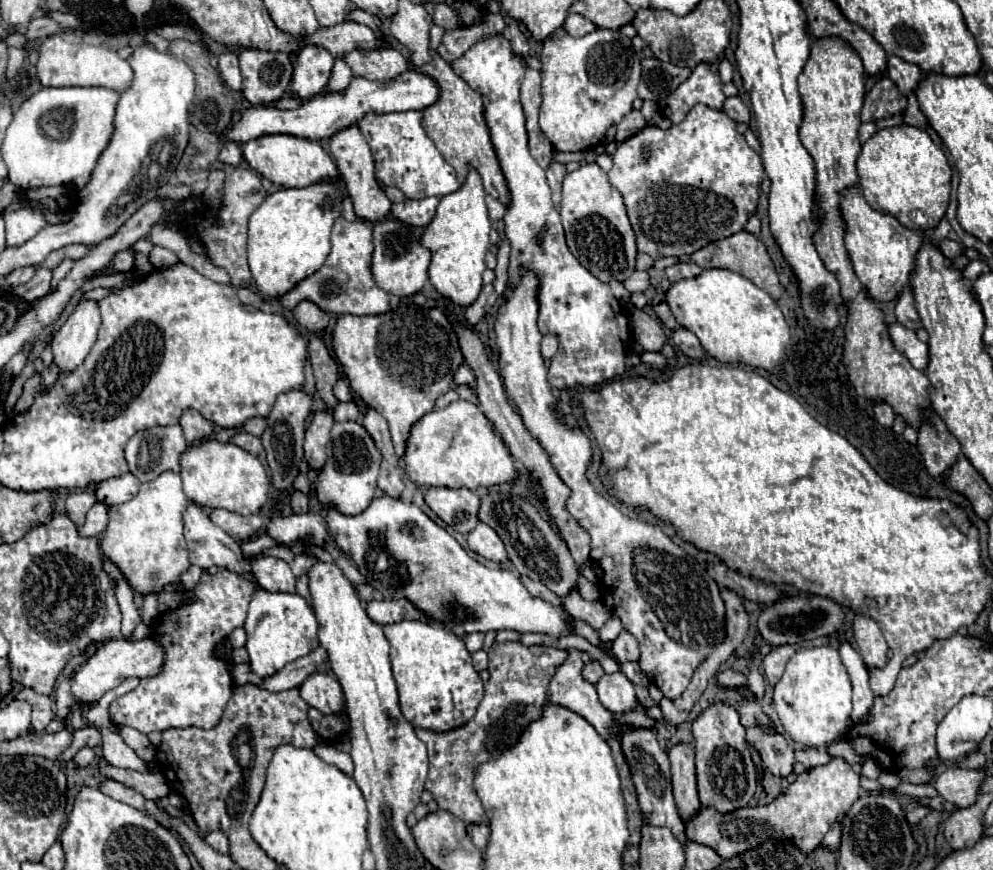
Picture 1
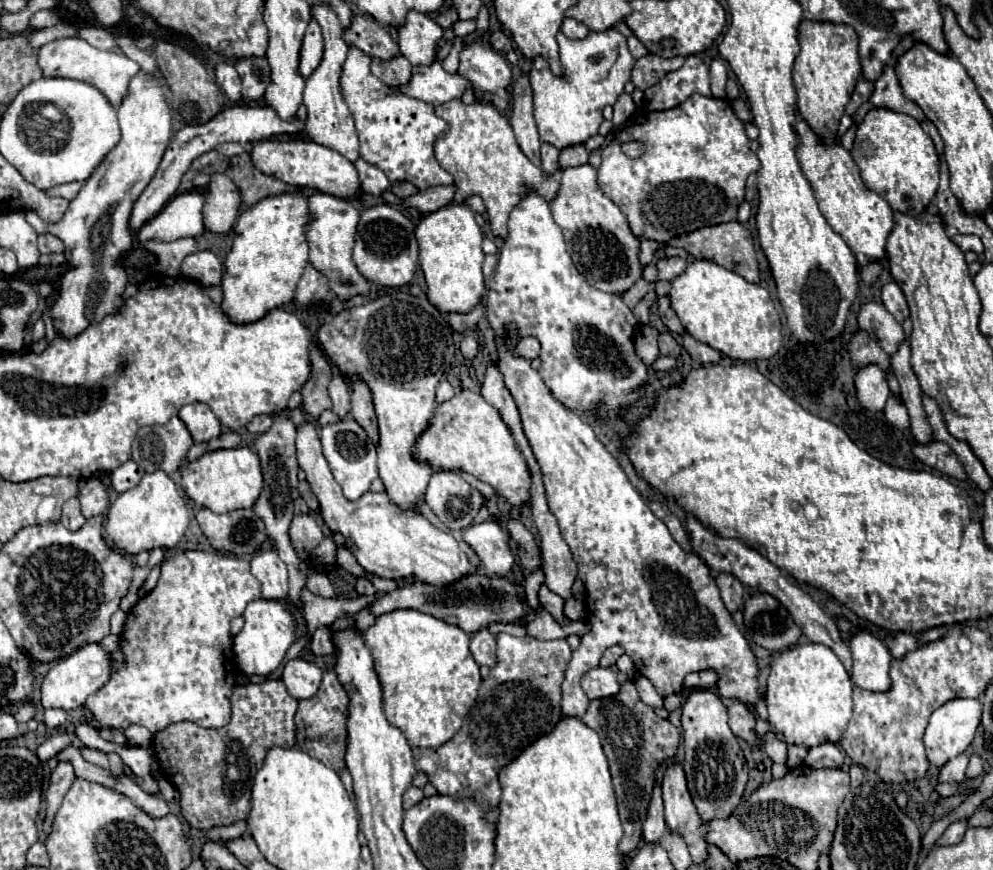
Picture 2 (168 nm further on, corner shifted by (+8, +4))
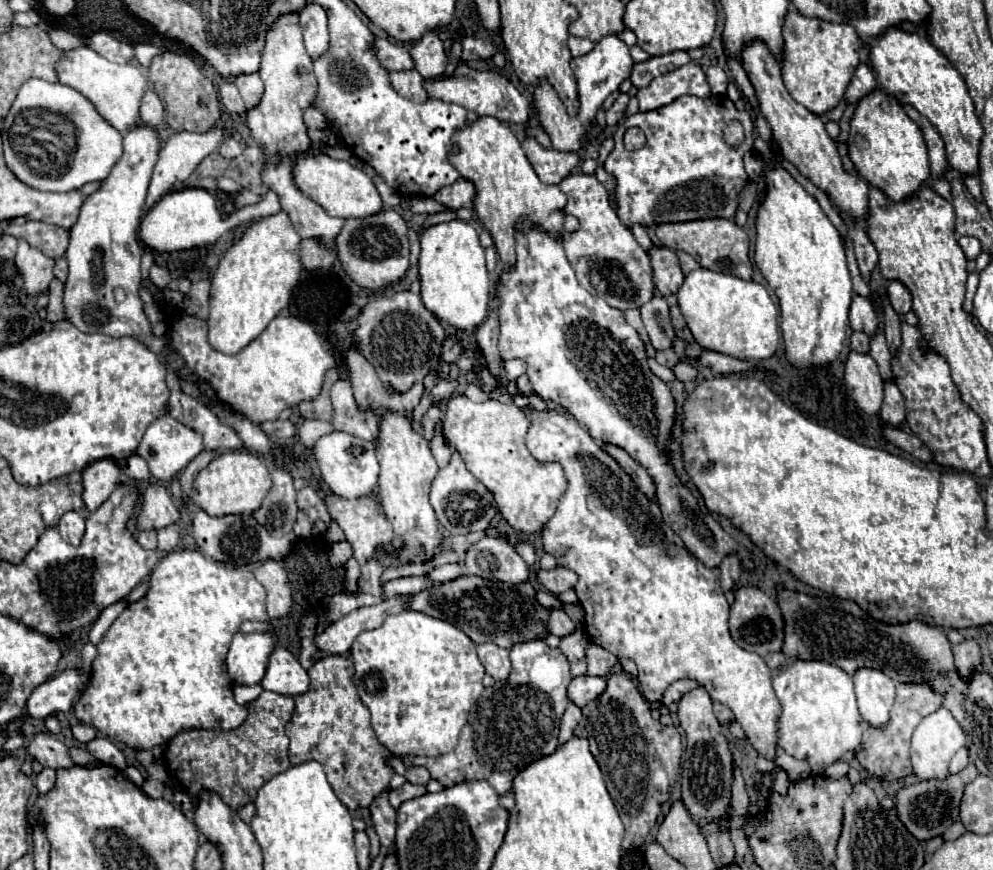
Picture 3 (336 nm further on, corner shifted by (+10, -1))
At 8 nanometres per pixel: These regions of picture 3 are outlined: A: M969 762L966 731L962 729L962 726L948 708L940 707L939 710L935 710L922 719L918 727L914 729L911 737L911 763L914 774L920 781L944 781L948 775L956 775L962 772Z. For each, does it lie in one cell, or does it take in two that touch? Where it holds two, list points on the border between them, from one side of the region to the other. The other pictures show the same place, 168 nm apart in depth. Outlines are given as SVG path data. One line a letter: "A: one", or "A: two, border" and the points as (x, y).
A: two, border (966, 747), (963, 746), (951, 758), (948, 764), (949, 774)

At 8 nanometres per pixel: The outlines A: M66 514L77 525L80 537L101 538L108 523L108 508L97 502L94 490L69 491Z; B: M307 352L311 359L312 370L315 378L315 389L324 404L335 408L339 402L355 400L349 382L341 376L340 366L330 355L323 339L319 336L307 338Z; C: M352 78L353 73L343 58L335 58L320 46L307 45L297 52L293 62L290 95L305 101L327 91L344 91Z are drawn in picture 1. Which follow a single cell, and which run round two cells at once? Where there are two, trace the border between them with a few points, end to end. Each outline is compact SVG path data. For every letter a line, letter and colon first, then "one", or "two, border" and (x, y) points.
A: two, border (97, 502), (85, 513), (83, 522), (77, 527)
B: two, border (340, 375), (332, 388), (332, 393), (339, 401)
C: two, border (335, 58), (326, 86), (327, 90)

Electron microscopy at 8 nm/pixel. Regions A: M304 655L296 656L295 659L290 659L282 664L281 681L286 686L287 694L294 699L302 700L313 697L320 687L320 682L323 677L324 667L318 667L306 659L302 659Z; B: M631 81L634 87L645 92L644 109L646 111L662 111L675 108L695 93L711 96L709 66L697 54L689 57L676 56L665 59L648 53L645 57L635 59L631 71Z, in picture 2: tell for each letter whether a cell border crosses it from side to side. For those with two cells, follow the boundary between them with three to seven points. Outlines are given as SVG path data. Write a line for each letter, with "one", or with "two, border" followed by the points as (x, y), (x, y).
A: one
B: two, border (687, 58), (678, 68), (668, 72), (645, 92)

